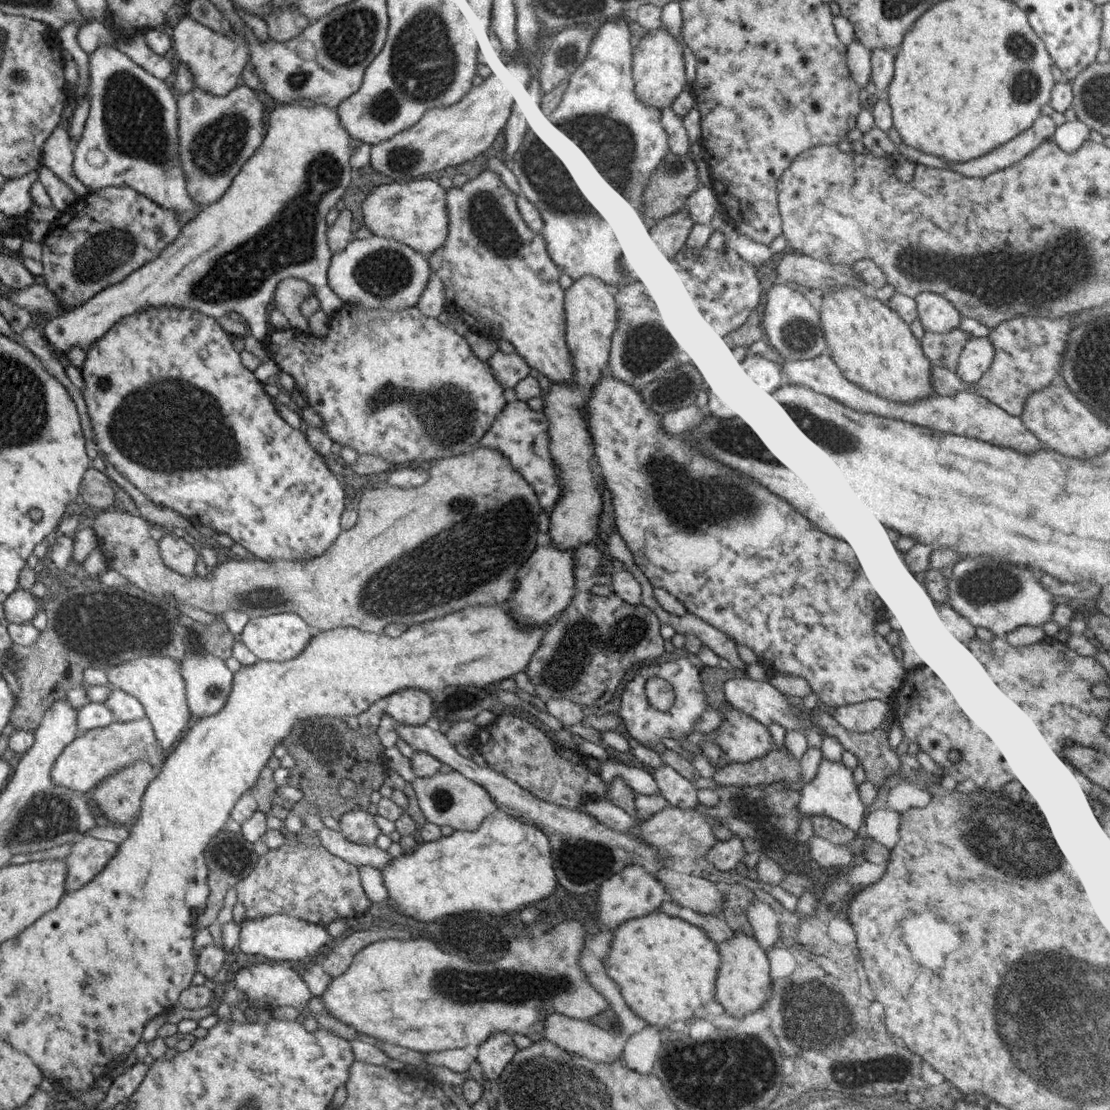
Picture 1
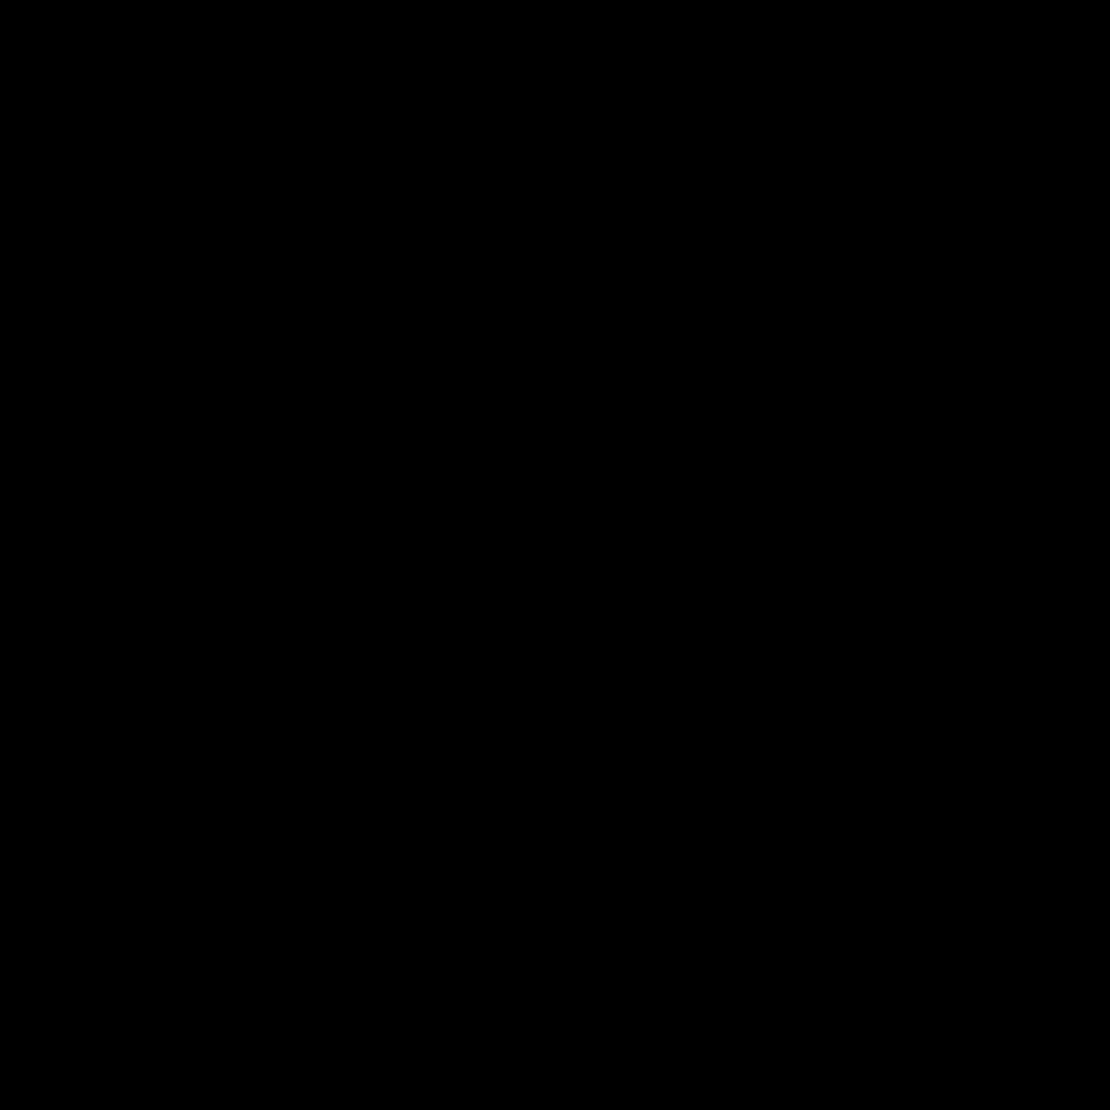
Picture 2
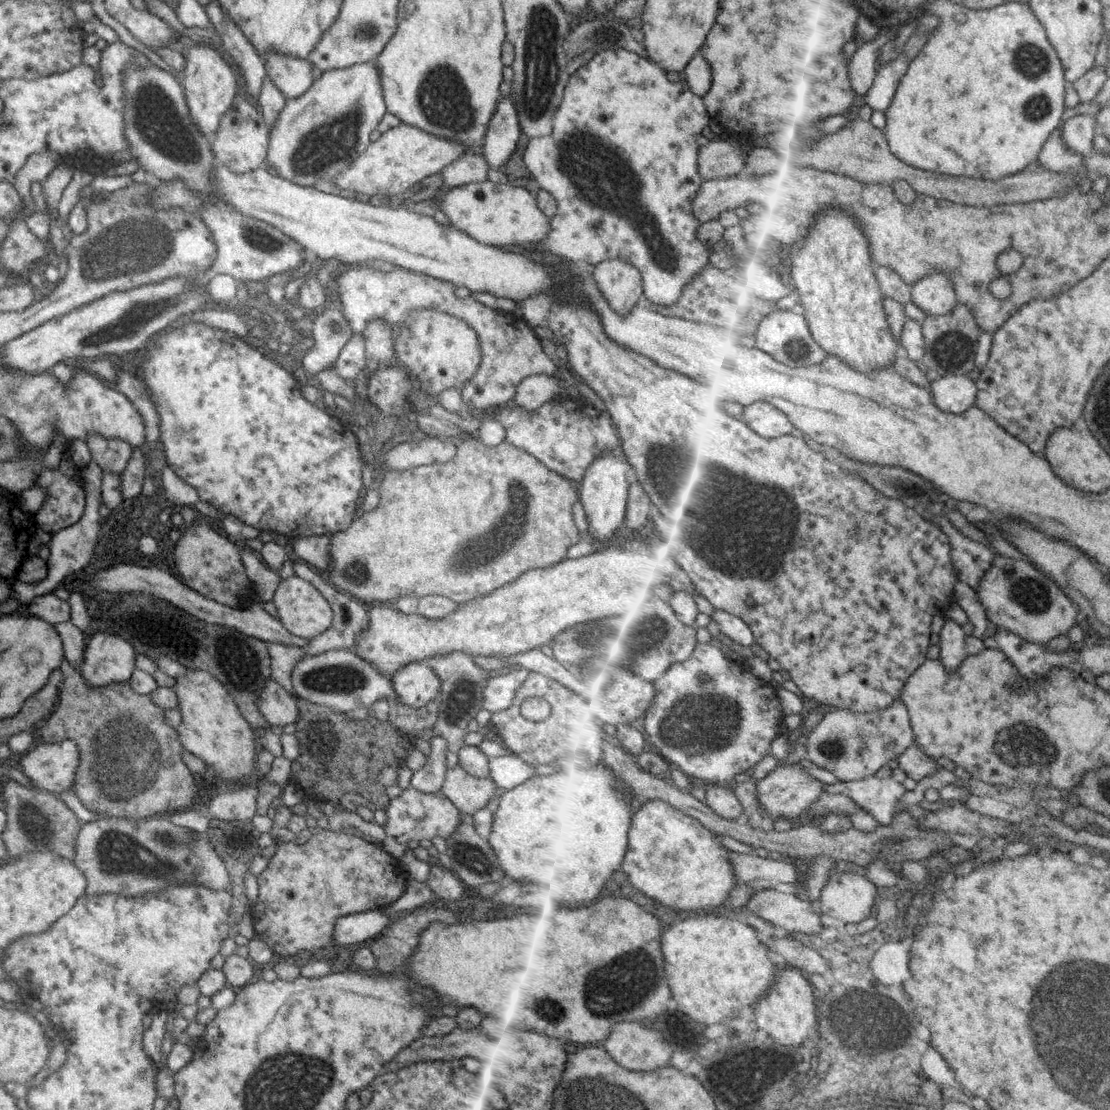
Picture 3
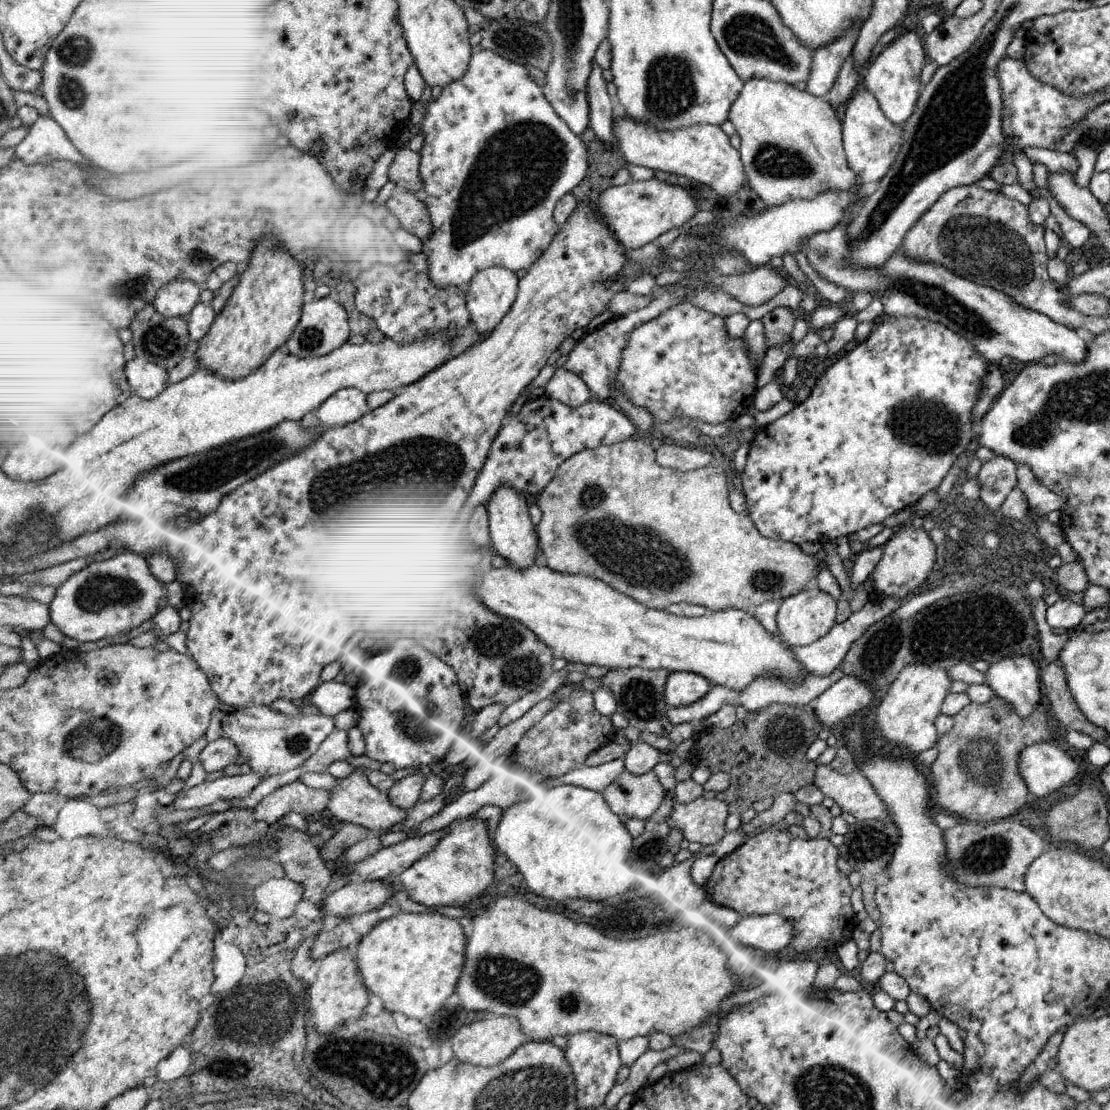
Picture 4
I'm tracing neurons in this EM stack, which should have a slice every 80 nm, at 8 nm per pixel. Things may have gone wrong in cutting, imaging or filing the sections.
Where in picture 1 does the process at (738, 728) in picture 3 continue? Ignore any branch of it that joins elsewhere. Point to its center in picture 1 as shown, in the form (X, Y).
(645, 725)

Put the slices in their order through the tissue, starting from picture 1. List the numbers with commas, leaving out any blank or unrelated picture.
1, 4, 3

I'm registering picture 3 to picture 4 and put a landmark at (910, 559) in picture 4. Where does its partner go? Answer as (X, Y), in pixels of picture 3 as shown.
(197, 555)

